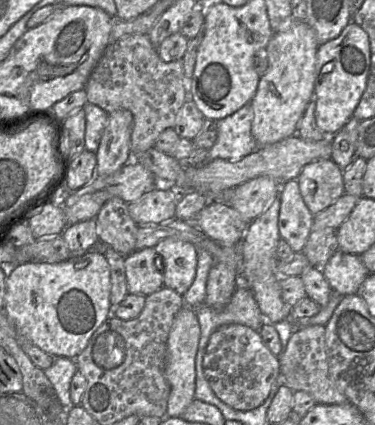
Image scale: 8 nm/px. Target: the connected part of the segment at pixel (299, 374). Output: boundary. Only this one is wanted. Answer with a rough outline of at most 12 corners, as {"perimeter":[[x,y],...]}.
{"perimeter":[[322,325],[296,328],[282,384],[316,404],[349,403],[329,377]]}

